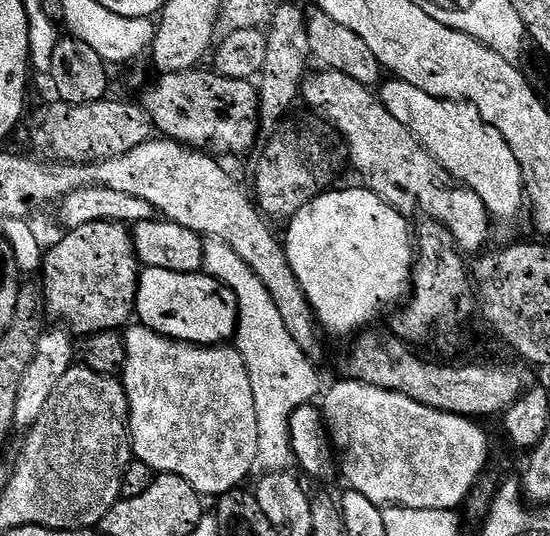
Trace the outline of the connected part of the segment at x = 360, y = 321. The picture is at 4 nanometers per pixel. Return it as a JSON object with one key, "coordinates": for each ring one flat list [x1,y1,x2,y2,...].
{"coordinates":[[357,185,345,191,328,189,311,199,305,207,293,215,288,227,288,239,283,240,284,252,288,255,290,269,298,277,298,285,306,293,316,322,332,335,355,336,372,323,391,303,396,303,409,294,414,264,414,231,408,228,409,220,378,197,367,187]]}

